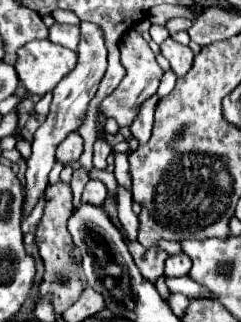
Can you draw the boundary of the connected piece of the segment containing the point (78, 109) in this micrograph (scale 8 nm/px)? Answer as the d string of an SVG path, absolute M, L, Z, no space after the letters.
M80 23L82 29L82 39L78 45L78 63L74 67L72 73L68 73L68 77L64 77L60 81L60 85L56 85L56 89L52 91L52 105L50 105L50 115L46 117L46 123L40 125L40 129L34 135L32 141L32 157L28 159L28 171L26 171L26 187L24 187L24 215L28 215L36 203L40 201L46 185L48 185L48 173L56 161L54 153L56 147L66 139L68 133L76 131L82 121L86 119L86 107L92 101L92 97L96 95L96 89L106 73L106 45L104 45L104 35L102 29L98 25L92 23Z

